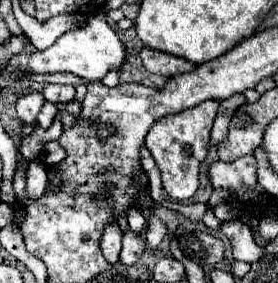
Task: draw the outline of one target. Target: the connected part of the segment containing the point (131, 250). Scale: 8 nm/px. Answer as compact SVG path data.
M128 231L124 237L122 237L122 253L120 253L120 263L126 265L126 267L132 267L134 263L138 263L142 251L144 251L146 243L142 237L134 235L132 231Z

